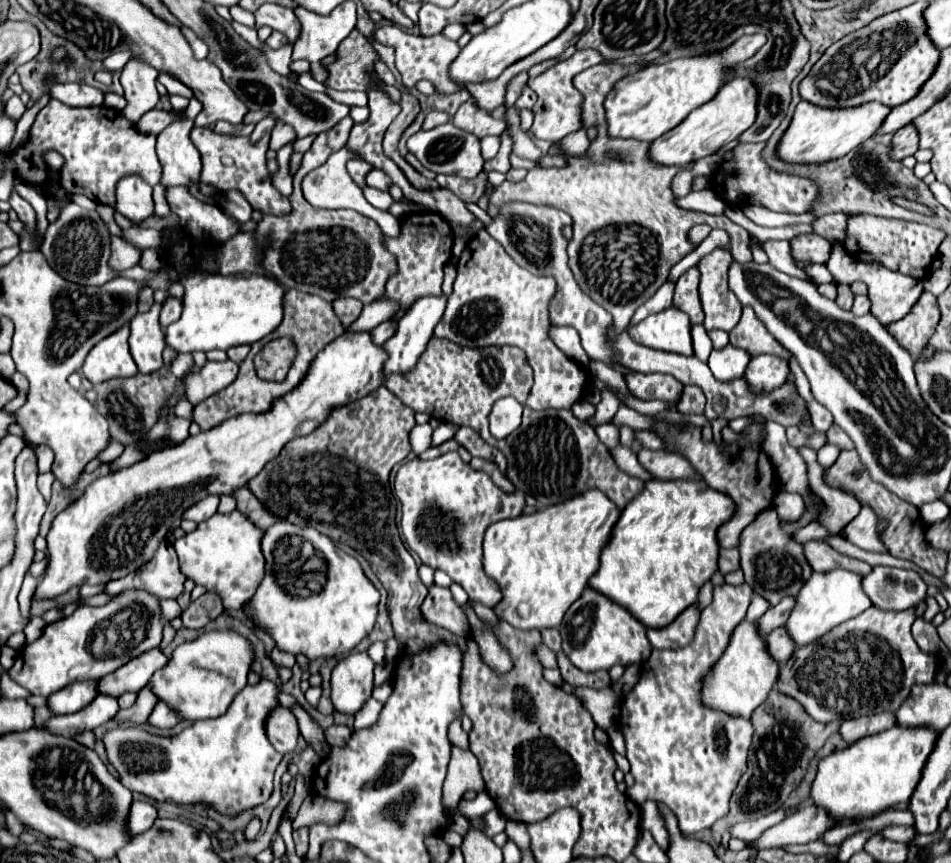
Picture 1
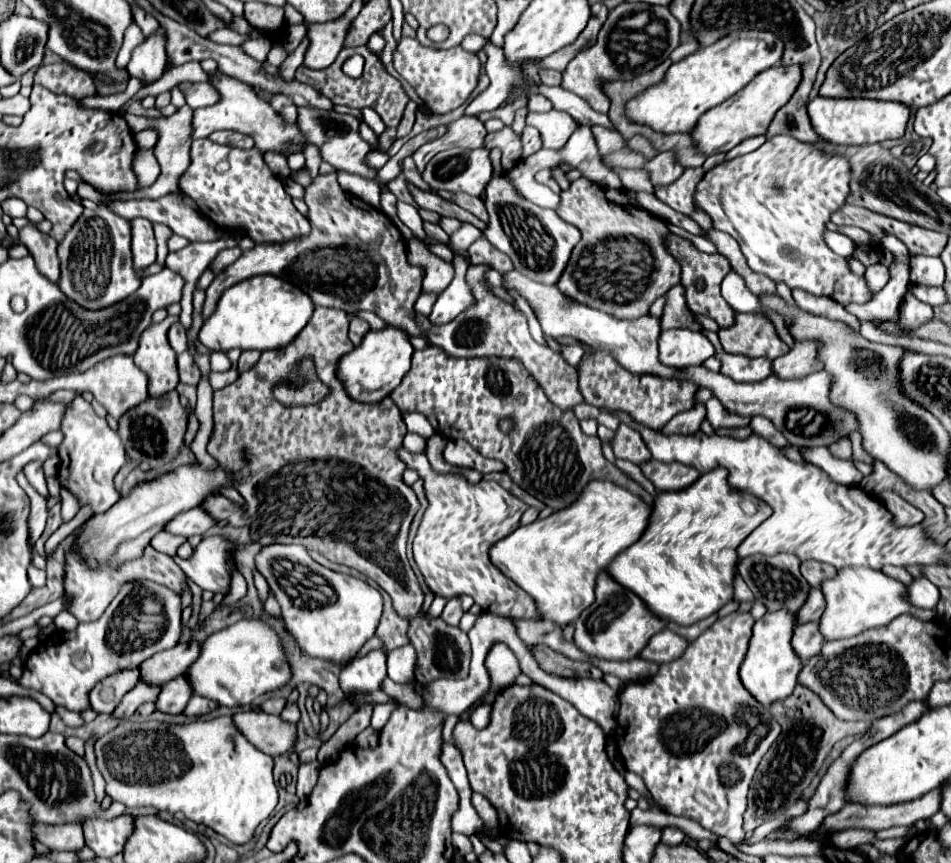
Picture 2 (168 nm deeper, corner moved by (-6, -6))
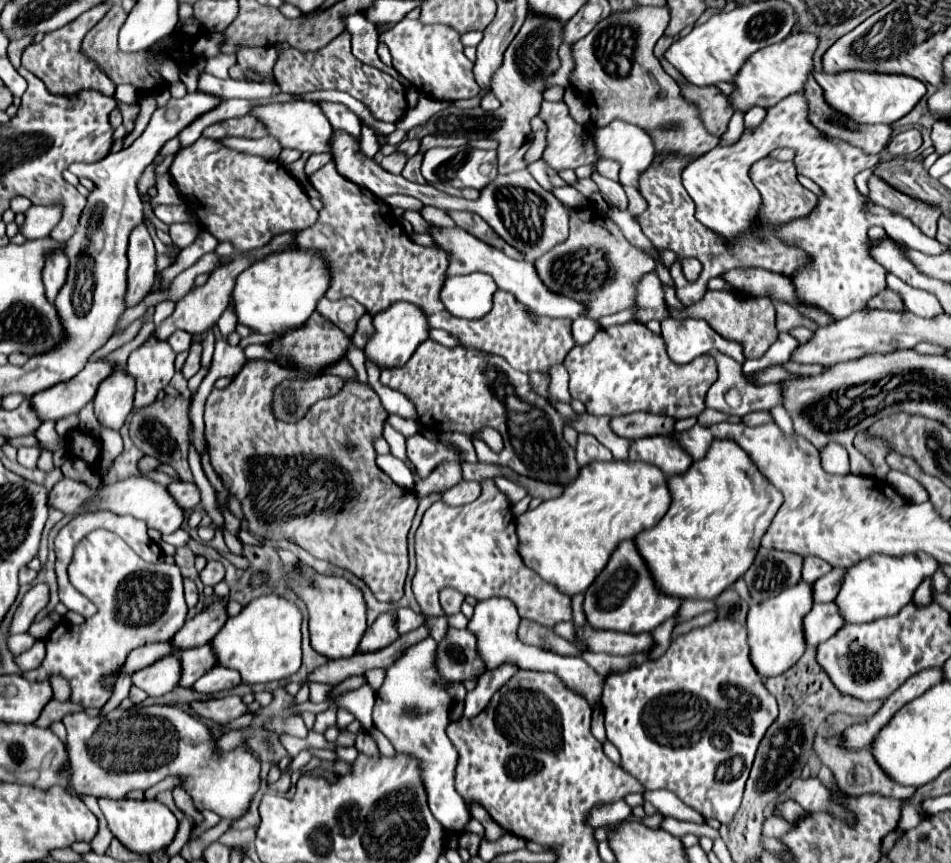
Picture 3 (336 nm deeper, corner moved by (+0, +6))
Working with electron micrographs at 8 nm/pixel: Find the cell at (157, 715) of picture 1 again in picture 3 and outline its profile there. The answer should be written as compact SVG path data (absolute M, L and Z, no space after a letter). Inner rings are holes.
M216 666L208 670L192 688L202 694L216 694L220 690L232 690L238 684L240 684L240 674L236 670Z

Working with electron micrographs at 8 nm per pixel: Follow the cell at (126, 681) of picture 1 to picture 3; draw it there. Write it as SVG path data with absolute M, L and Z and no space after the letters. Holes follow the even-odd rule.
M226 600L202 610L196 618L186 620L186 624L180 628L180 632L176 632L176 636L172 636L170 644L176 650L188 650L188 648L196 648L200 644L206 644L212 640L212 636L216 636L216 632L224 626L226 622Z

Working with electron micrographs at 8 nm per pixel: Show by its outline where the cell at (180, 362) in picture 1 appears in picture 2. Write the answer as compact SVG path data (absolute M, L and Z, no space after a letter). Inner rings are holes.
M232 368L226 372L211 372L209 382L212 389L216 391L232 384L238 377L238 371Z

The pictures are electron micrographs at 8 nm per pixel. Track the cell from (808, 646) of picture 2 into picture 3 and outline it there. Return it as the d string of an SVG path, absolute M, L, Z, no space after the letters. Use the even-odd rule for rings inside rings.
M834 602L814 604L808 616L804 616L804 638L808 646L818 646L836 634L836 628L844 624Z

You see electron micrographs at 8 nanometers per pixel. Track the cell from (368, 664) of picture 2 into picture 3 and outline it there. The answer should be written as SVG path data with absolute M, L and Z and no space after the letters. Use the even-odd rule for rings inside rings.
M380 614L376 618L376 622L366 630L366 634L362 636L360 644L358 644L358 652L376 652L378 648L386 648L388 644L392 644L398 638L398 630L394 624L394 616L392 614Z

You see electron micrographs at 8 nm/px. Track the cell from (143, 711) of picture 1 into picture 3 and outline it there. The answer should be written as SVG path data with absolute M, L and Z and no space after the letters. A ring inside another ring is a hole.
M208 644L184 650L180 654L180 662L182 662L182 672L180 672L180 684L178 686L182 686L182 688L192 688L192 684L200 676L204 676L210 668L214 668L214 664L216 664Z

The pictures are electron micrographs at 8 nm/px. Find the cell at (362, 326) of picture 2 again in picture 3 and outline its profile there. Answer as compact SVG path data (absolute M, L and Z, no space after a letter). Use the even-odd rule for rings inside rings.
M364 314L364 316L358 320L356 332L354 332L354 336L352 336L354 346L356 346L356 348L364 348L364 344L366 344L366 340L368 340L368 336L372 334L372 330L374 330L374 326L372 326L372 316Z

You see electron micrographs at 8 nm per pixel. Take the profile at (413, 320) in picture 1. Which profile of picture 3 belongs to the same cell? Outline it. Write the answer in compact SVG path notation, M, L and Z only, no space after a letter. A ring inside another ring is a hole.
M476 272L448 278L444 282L444 288L440 290L440 300L450 310L450 314L476 320L490 312L494 292L494 280L488 274Z

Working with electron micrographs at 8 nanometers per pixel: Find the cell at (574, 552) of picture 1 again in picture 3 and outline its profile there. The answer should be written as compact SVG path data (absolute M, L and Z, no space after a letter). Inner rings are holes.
M590 462L580 468L574 482L564 488L562 496L542 502L538 508L524 512L516 518L518 552L528 568L532 568L544 582L556 586L566 596L584 592L606 566L612 550L622 540L632 540L638 532L652 528L670 506L670 492L664 474L646 462Z

